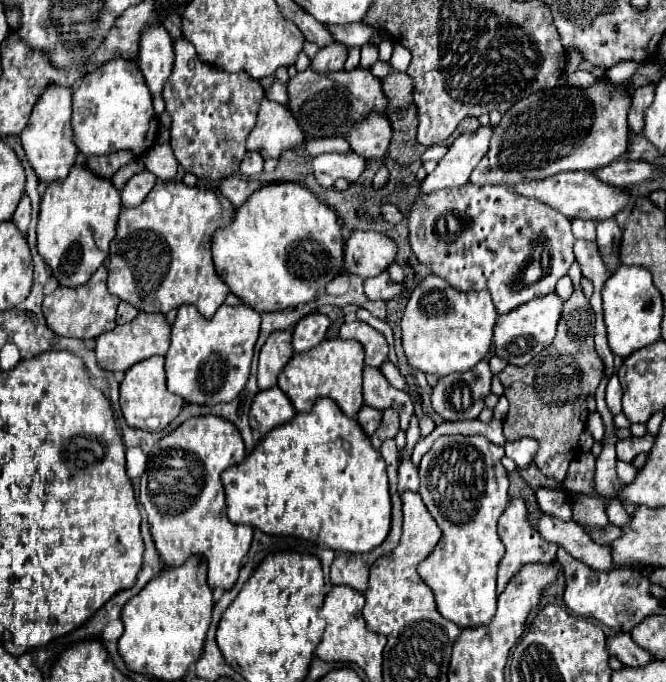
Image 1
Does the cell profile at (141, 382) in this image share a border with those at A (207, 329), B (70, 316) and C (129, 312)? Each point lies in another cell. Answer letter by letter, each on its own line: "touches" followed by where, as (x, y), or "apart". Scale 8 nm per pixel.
A: touches (166, 383)
B: apart
C: apart

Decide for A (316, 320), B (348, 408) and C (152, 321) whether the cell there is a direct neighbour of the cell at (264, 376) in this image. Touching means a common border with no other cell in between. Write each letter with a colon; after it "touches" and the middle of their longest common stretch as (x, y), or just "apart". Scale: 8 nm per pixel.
A: touches (290, 342)
B: touches (283, 368)
C: apart

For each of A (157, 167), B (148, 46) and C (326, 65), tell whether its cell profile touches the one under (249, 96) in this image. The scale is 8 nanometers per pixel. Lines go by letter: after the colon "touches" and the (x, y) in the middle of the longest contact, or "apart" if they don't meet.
A: touches (174, 154)
B: touches (172, 67)
C: apart

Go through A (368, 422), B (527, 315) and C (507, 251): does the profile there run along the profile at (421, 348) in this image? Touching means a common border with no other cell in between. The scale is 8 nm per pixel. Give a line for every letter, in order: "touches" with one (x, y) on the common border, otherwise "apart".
A: apart
B: touches (493, 334)
C: touches (468, 291)

